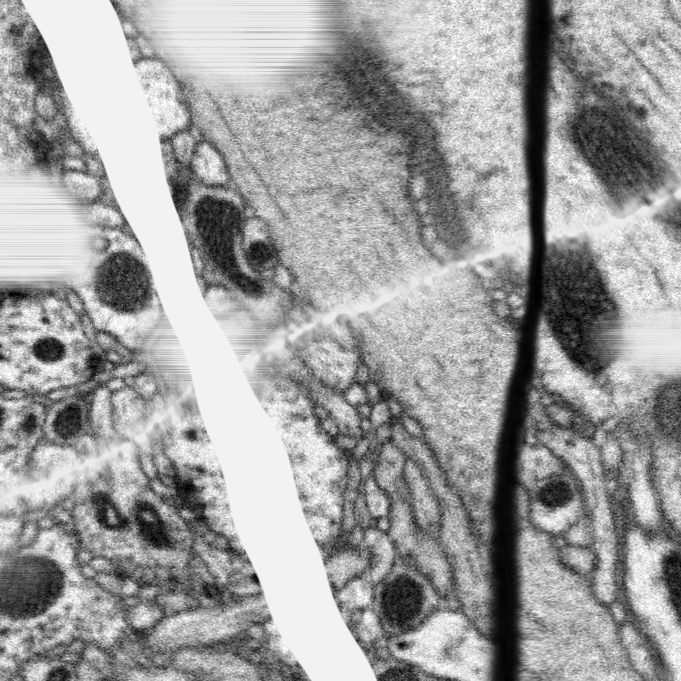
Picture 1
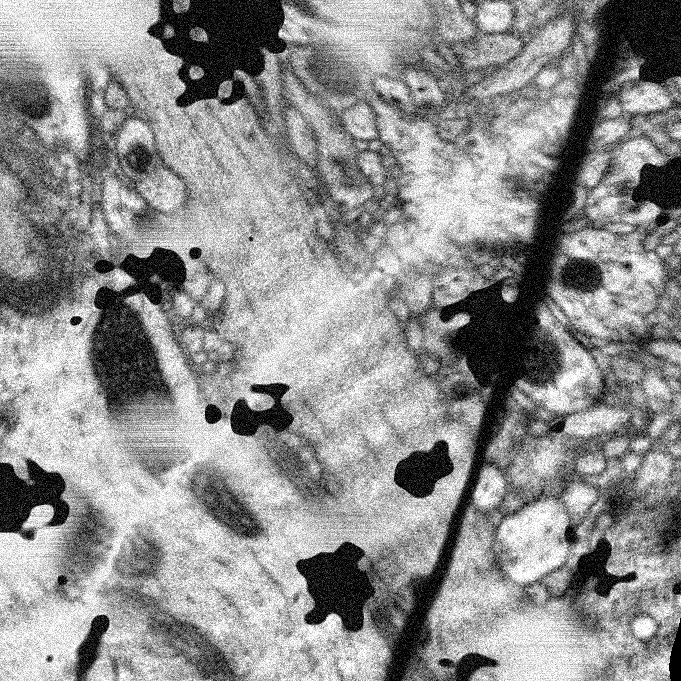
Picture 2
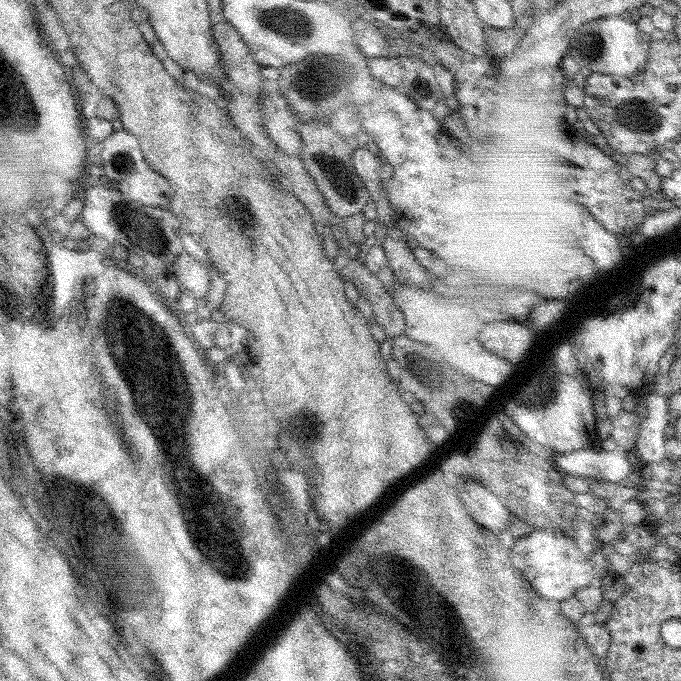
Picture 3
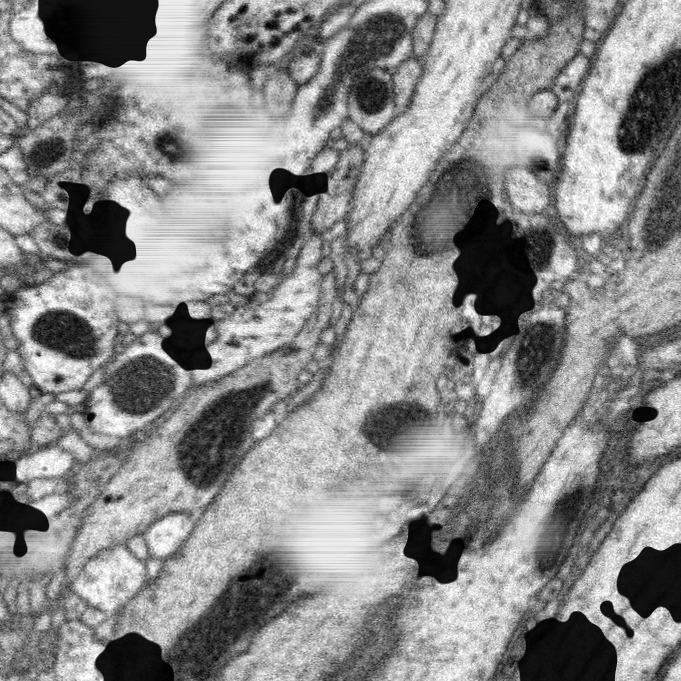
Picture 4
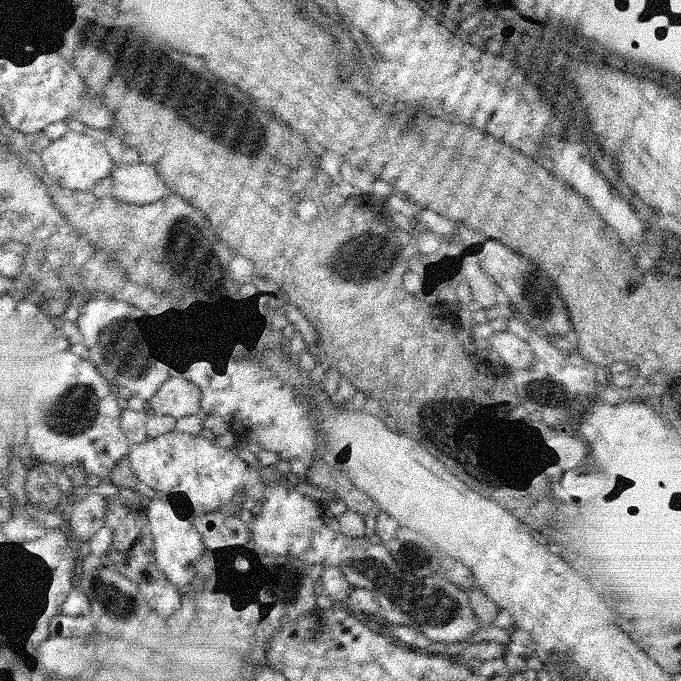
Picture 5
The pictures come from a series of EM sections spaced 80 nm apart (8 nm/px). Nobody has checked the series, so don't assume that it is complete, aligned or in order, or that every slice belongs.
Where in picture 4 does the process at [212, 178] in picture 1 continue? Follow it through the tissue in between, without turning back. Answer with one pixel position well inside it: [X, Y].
[165, 536]

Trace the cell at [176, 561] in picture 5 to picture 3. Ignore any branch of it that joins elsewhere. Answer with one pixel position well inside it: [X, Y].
[601, 245]

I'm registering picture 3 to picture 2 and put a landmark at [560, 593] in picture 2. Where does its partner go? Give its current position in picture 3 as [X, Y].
[590, 604]

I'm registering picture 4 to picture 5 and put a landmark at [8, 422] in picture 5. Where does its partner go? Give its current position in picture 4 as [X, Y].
[0, 338]

